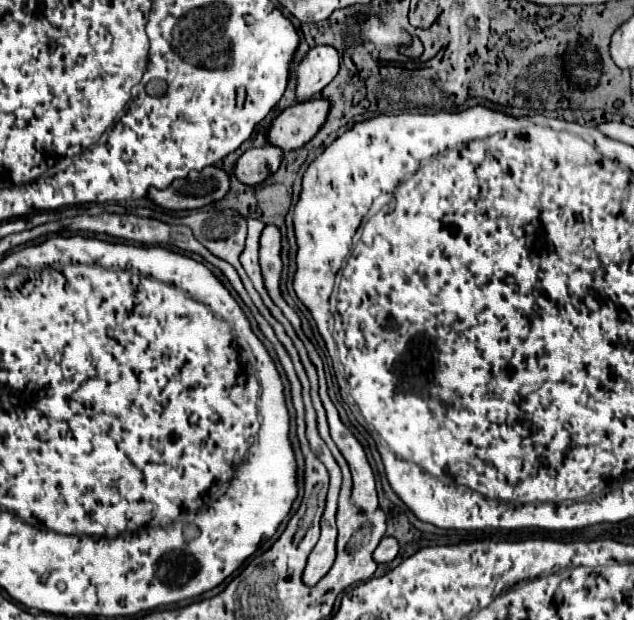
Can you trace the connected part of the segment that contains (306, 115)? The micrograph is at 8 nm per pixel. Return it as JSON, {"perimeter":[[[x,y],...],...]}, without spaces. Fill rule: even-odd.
{"perimeter":[[[310,99],[284,109],[272,123],[268,139],[284,151],[308,143],[326,123],[332,103],[328,99]]]}

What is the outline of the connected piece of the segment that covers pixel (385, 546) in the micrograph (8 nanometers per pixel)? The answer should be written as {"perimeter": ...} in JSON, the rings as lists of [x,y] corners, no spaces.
{"perimeter":[[[384,537],[384,541],[380,541],[380,545],[376,547],[376,561],[380,563],[388,563],[398,555],[400,543],[396,537]]]}

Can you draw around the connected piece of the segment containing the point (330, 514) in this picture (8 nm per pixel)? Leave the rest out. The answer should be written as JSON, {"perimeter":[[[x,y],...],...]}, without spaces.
{"perimeter":[[[334,459],[324,461],[324,465],[330,471],[330,491],[326,499],[326,509],[322,515],[322,535],[320,541],[316,543],[314,551],[308,557],[308,565],[304,571],[304,583],[306,585],[316,585],[334,565],[336,559],[336,511],[338,511],[338,495],[340,495],[340,485],[342,485],[342,473],[340,467]]]}

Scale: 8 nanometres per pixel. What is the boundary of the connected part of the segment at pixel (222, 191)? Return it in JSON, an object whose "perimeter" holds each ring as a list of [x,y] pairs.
{"perimeter":[[[206,167],[202,171],[192,171],[186,179],[174,181],[168,189],[152,189],[148,197],[172,211],[180,209],[200,209],[222,199],[230,191],[232,175],[222,167]]]}

